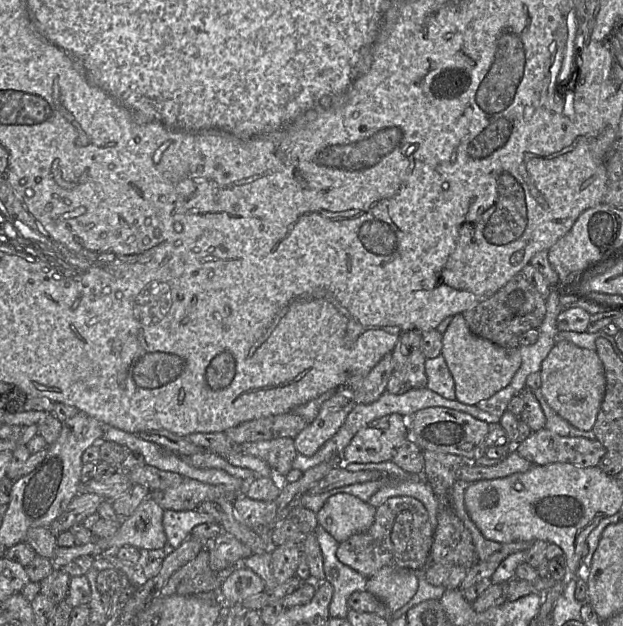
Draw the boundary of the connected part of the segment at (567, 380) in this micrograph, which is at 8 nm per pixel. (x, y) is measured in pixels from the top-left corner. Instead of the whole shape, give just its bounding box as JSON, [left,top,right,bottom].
[540,340,606,430]

